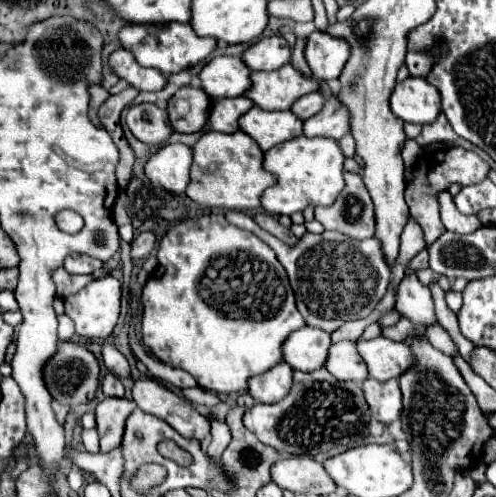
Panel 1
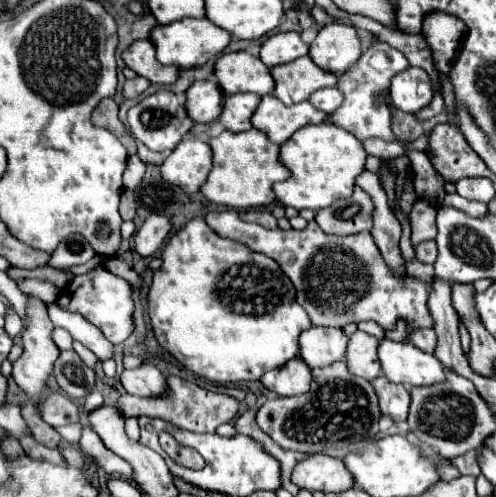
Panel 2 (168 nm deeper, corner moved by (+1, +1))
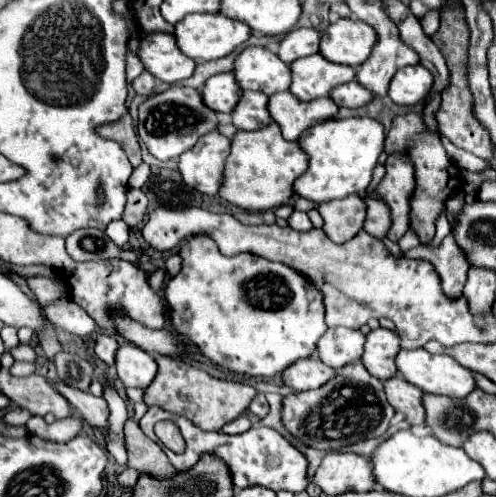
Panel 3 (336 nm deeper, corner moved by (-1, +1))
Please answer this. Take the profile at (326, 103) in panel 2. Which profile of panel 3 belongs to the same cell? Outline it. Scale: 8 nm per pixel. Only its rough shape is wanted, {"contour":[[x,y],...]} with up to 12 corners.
{"contour":[[356,80],[336,86],[338,106],[362,108],[374,94]]}

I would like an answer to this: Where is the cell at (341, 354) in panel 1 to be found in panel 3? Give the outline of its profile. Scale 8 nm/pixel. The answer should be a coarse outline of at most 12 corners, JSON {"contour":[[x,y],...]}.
{"contour":[[378,328],[366,338],[362,362],[378,380],[398,372],[400,336]]}

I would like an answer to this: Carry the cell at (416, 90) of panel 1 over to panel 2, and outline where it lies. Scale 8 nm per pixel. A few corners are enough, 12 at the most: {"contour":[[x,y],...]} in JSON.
{"contour":[[406,68],[390,84],[392,104],[408,114],[434,96],[422,68]]}

